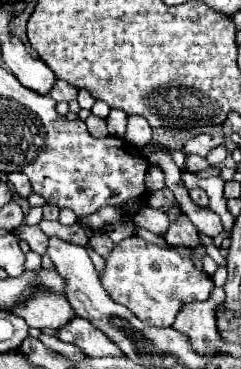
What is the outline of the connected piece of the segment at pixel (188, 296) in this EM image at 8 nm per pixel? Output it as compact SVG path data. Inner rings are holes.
M139 236L117 244L105 264L105 274L101 276L103 288L115 302L127 306L141 322L151 326L171 326L183 304L207 300L213 288L211 276L197 270L189 258L181 258L173 250L147 244Z

